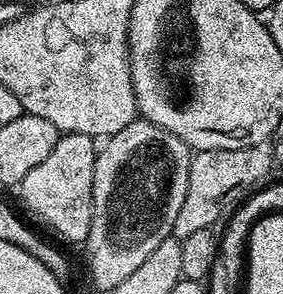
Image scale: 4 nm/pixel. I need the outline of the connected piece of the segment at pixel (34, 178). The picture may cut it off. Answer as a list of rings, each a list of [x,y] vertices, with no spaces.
[[[61,134],[54,149],[50,149],[50,157],[34,165],[18,184],[20,199],[28,206],[29,213],[37,215],[54,234],[61,235],[68,243],[83,245],[90,233],[97,150],[97,140],[91,135]]]

